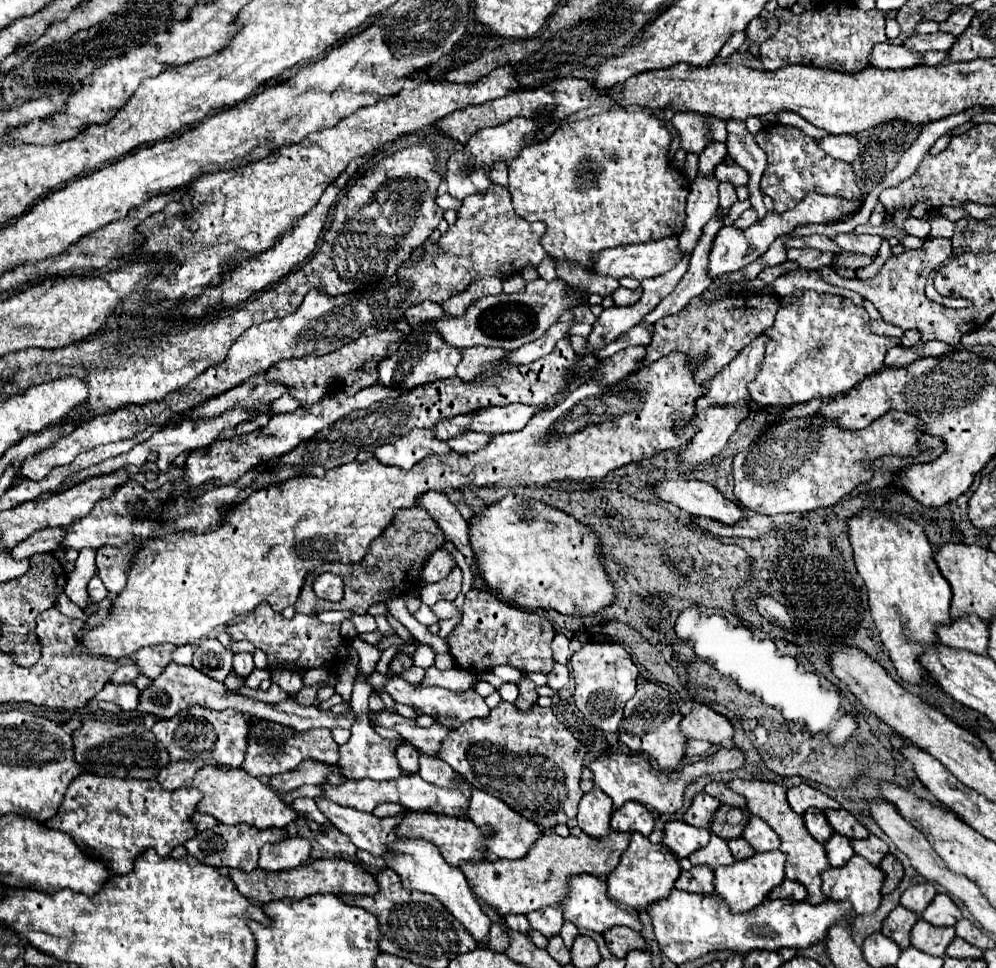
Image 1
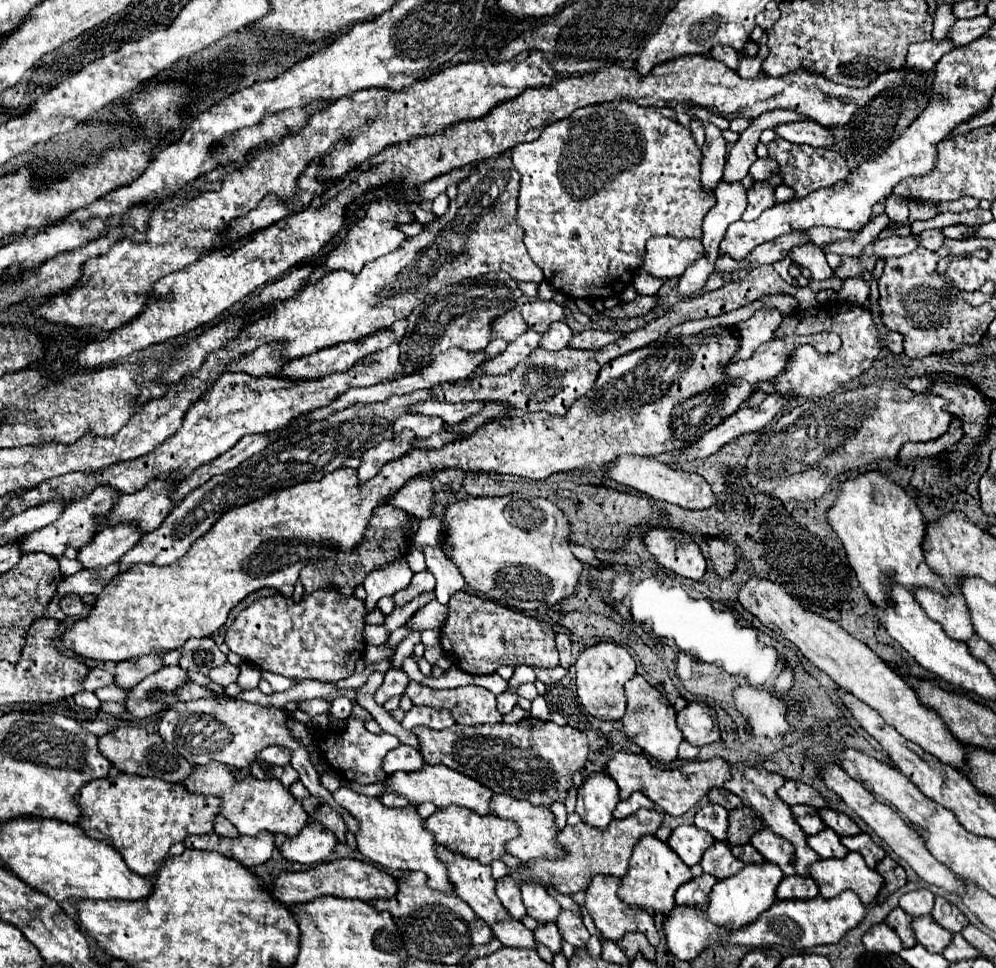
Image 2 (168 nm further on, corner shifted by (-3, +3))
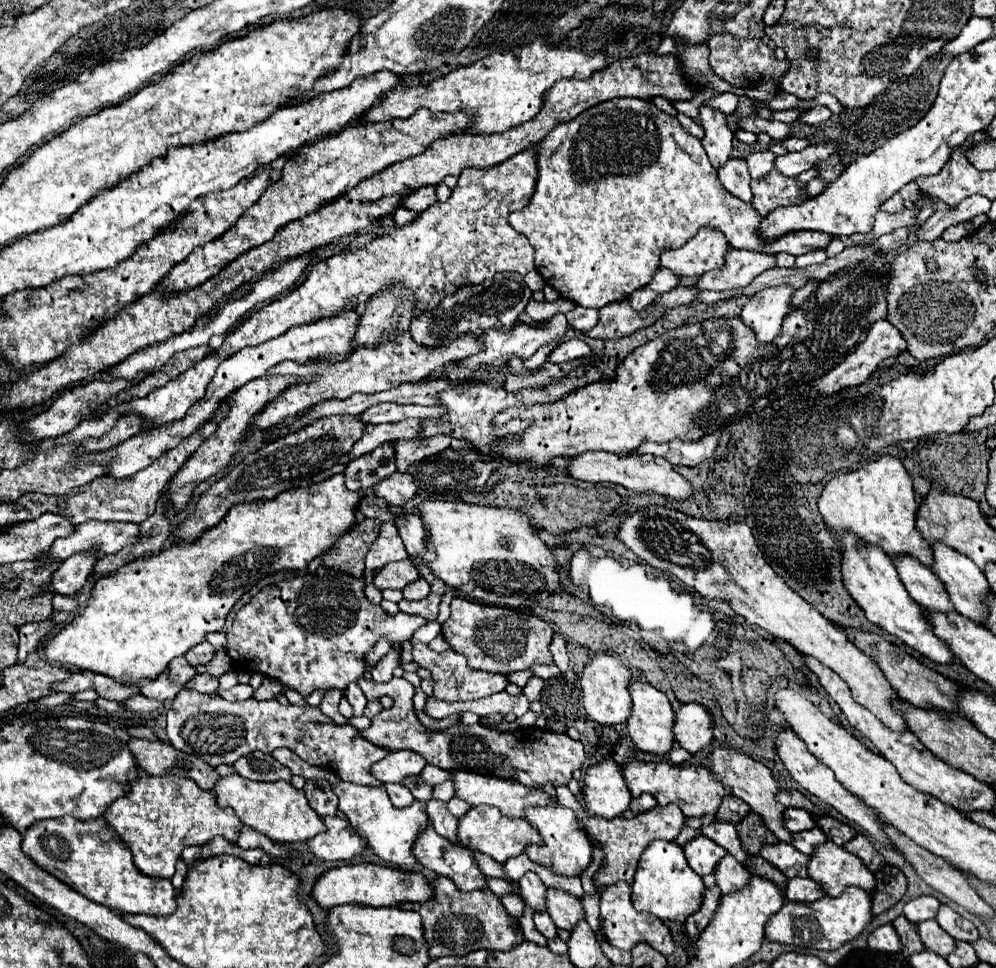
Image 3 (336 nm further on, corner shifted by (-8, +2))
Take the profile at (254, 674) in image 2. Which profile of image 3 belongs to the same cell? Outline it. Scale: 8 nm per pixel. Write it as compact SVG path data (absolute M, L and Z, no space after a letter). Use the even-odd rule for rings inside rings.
M238 684L230 690L220 690L218 688L218 696L224 698L224 700L230 700L230 702L236 702L236 700L246 700L246 698L252 698L254 690L250 684Z

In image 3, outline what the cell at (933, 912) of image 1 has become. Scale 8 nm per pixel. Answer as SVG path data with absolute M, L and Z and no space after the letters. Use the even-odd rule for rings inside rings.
M940 906L940 912L936 916L936 922L954 938L954 940L962 940L962 942L976 942L978 940L978 930L976 926L962 918L960 914L956 914L952 908L948 906Z

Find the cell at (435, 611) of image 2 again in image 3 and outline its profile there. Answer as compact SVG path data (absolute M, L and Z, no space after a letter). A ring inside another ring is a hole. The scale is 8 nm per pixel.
M318 566L314 574L304 572L296 578L266 586L256 596L252 596L252 600L240 612L236 612L234 624L226 632L226 652L232 660L248 666L250 672L260 672L268 678L280 680L306 698L318 688L344 690L350 682L356 682L364 674L364 654L380 638L388 640L390 644L402 644L410 640L422 624L426 624L422 616L404 612L390 616L382 610L382 606L374 606L372 602L368 602L368 598L364 596L364 578L352 578L346 572Z

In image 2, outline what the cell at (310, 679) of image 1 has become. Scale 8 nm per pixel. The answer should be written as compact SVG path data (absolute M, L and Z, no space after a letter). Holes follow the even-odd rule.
M269 671L263 673L263 679L267 679L267 681L271 683L273 691L287 691L287 689L291 689L293 685L299 683L297 679L289 679L289 677L283 677L283 675L277 675L277 673L269 673Z

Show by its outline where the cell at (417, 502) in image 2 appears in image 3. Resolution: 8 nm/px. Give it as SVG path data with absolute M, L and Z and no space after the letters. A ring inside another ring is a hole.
M394 472L374 486L374 494L384 498L388 504L404 506L416 496L416 484L408 472Z

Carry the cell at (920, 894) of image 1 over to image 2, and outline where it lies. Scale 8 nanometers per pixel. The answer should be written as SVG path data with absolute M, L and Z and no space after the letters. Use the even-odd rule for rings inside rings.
M915 889L905 893L899 899L899 907L909 913L911 917L919 917L919 915L929 915L933 909L933 899L935 895L929 889Z

